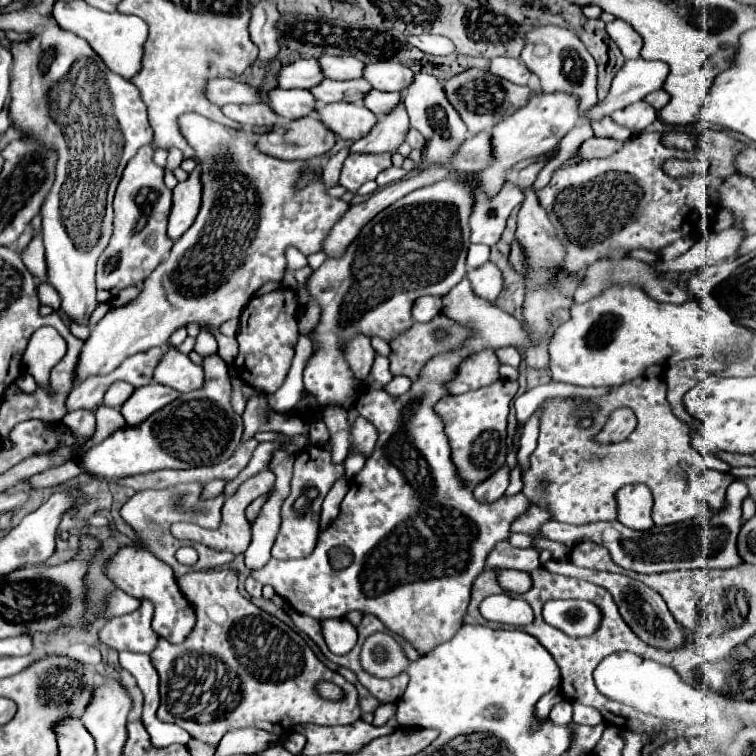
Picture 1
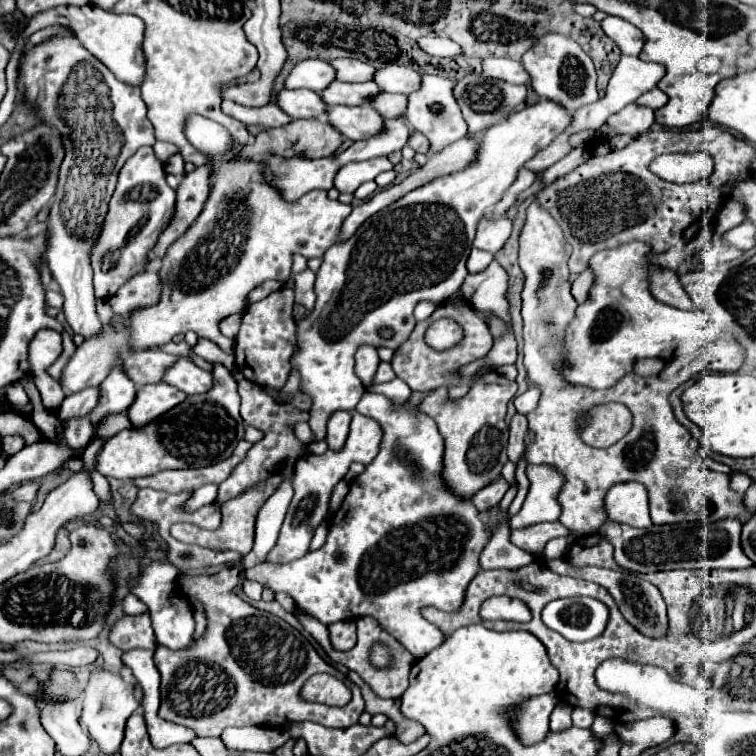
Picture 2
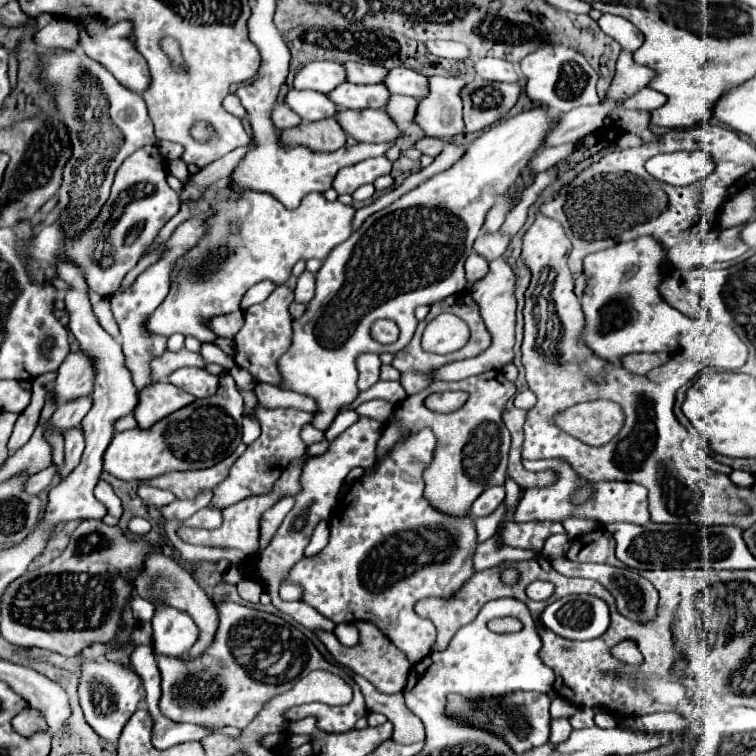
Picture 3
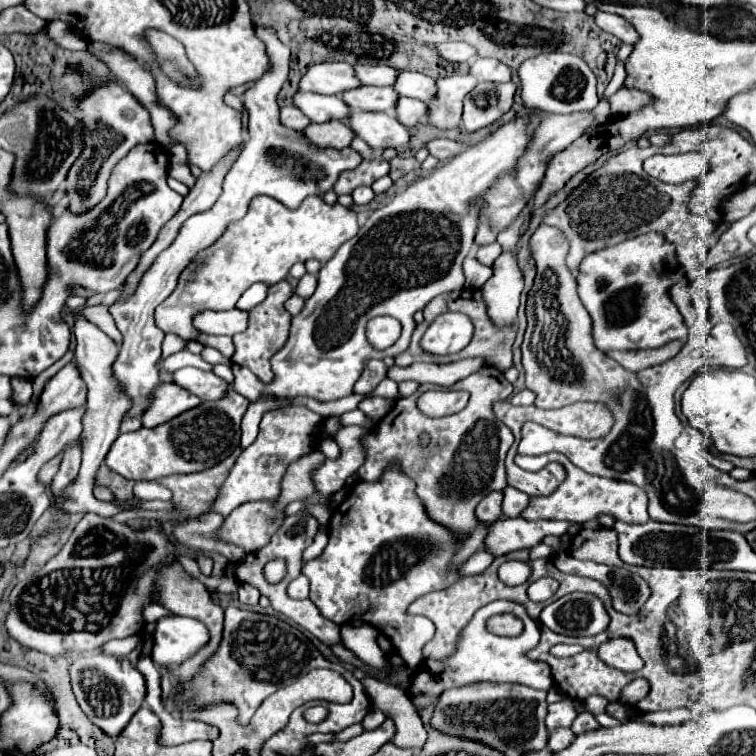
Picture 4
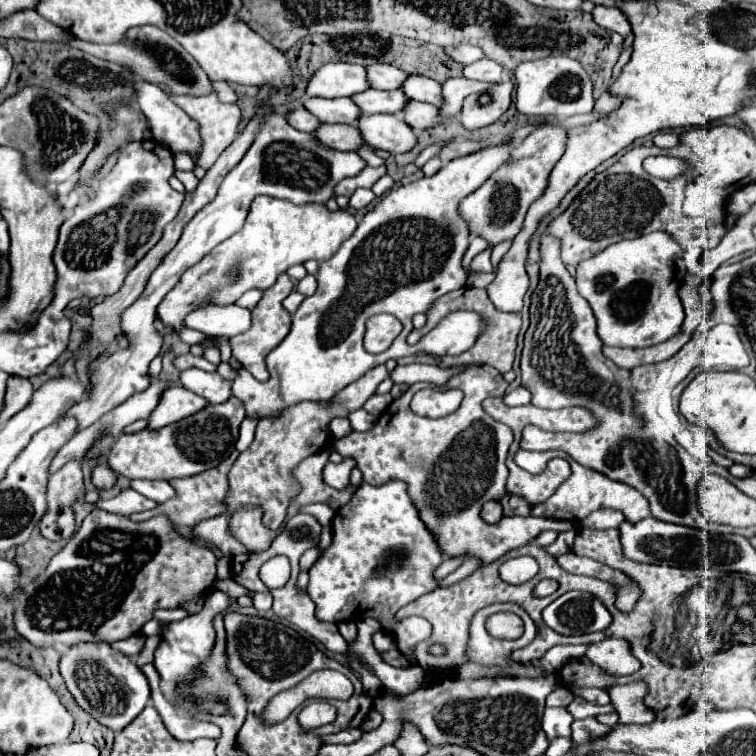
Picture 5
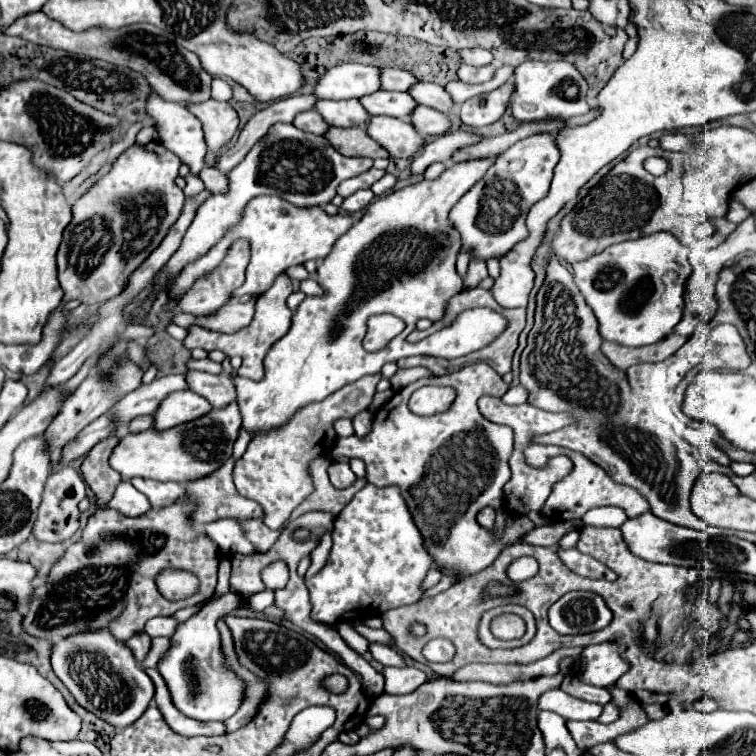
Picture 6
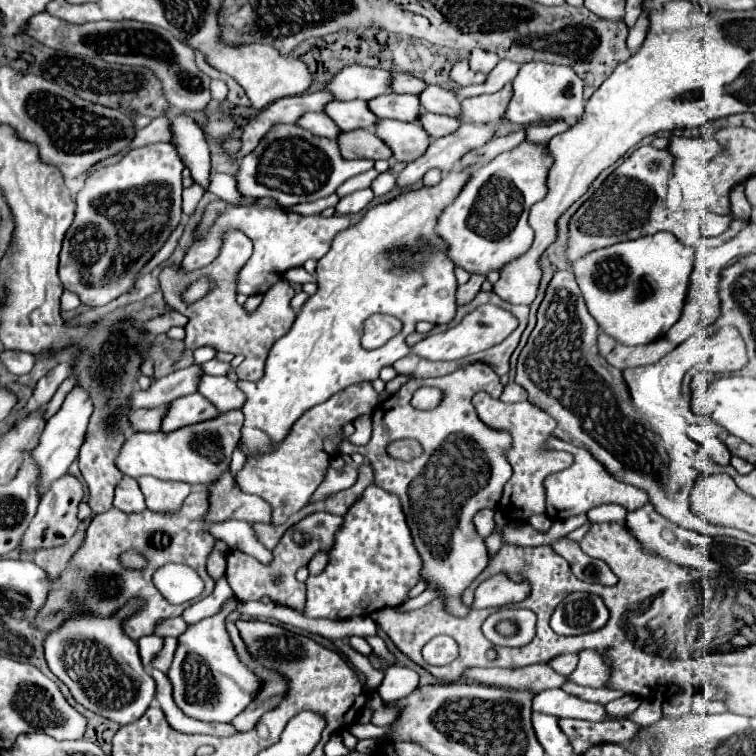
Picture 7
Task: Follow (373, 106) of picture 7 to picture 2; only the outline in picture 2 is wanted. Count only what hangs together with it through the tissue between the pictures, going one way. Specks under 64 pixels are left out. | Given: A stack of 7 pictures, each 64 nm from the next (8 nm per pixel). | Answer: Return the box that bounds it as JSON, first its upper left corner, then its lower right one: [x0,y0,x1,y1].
[320,80,380,106]

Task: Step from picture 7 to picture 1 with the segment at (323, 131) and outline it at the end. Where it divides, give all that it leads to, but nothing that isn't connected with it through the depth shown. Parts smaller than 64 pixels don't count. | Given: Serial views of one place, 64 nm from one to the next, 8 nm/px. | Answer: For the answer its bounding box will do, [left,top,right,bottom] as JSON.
[222,104,280,128]

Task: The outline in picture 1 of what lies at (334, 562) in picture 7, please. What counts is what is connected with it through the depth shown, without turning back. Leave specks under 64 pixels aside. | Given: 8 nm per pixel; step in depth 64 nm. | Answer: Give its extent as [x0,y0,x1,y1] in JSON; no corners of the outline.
[252,278,548,654]

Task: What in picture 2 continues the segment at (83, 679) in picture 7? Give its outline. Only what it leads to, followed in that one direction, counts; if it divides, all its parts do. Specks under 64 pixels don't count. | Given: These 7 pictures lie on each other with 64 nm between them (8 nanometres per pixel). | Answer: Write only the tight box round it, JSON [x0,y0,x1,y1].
[80,670,140,754]

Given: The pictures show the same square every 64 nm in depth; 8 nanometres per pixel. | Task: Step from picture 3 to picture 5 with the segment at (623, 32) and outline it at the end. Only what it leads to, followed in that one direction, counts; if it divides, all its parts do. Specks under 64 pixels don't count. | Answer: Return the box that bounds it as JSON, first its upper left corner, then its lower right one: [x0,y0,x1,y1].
[592,6,632,38]

